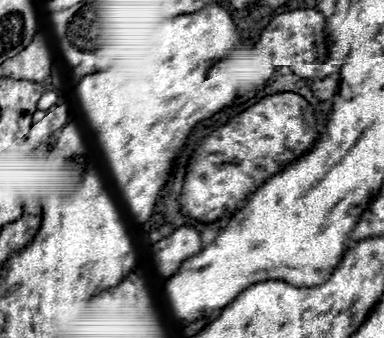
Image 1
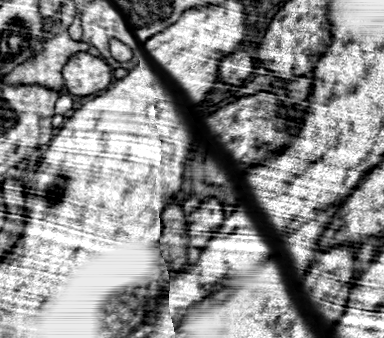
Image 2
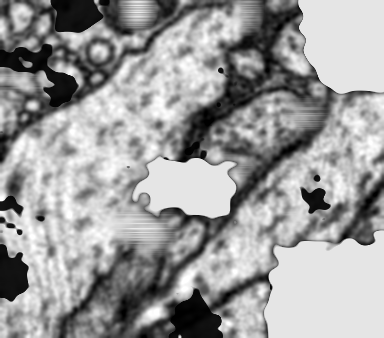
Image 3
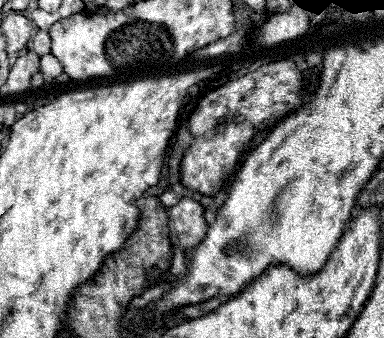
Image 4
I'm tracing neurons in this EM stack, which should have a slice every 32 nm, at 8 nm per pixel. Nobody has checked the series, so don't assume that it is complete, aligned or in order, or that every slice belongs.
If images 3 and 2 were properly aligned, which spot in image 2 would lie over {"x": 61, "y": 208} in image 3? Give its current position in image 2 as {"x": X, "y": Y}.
{"x": 99, "y": 217}

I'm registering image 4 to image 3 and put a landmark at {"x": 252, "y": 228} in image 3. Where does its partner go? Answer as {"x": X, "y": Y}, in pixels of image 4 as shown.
{"x": 253, "y": 208}

